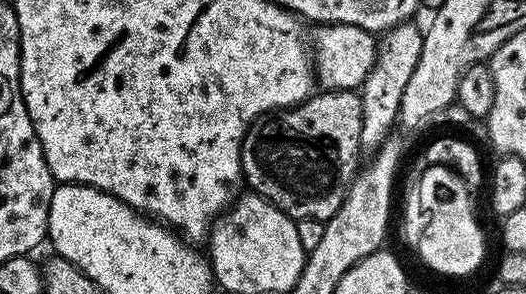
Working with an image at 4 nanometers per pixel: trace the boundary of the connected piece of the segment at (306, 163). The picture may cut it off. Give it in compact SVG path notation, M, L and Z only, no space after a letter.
M324 89L323 91L313 92L312 96L306 101L293 105L291 109L281 109L278 115L265 115L260 117L255 123L248 128L244 136L244 142L240 148L240 171L243 180L249 181L251 188L260 196L265 197L271 205L277 205L280 210L293 221L300 220L320 220L328 221L338 211L338 207L342 207L342 203L348 194L348 188L351 187L352 181L356 178L356 174L362 165L362 152L360 149L359 136L362 134L363 123L363 105L360 93L354 89Z

